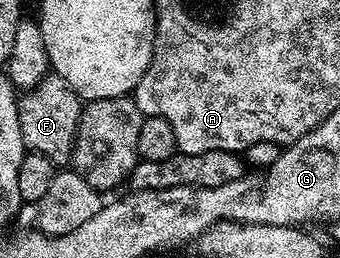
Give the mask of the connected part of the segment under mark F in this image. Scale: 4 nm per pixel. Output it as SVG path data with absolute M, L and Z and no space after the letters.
M56 74L44 76L19 100L19 130L23 134L26 149L43 154L54 165L68 165L73 154L73 140L77 136L77 127L81 121L82 107L81 97L73 93L71 86L67 86L63 78Z

